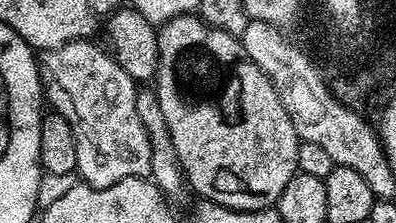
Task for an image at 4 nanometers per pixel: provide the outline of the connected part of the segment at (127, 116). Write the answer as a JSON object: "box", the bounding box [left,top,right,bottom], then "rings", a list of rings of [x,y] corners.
{"box":[37,40,151,189],"rings":[[[92,40],[69,41],[58,49],[47,49],[40,54],[37,70],[41,76],[41,88],[46,102],[51,104],[52,112],[63,115],[67,123],[71,123],[71,131],[75,135],[75,155],[77,156],[77,173],[84,184],[92,189],[111,187],[123,179],[132,177],[149,177],[151,171],[151,143],[143,122],[135,109],[135,101],[139,90],[138,82],[132,81],[119,67],[112,53],[92,45]]]}

